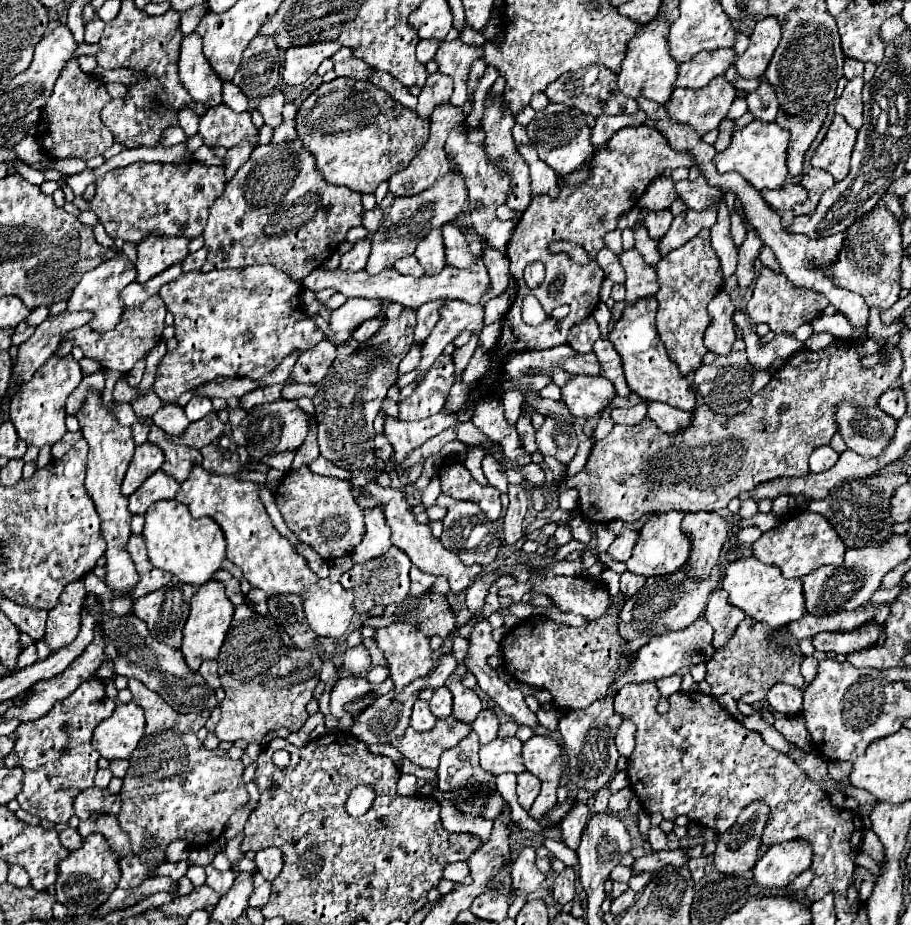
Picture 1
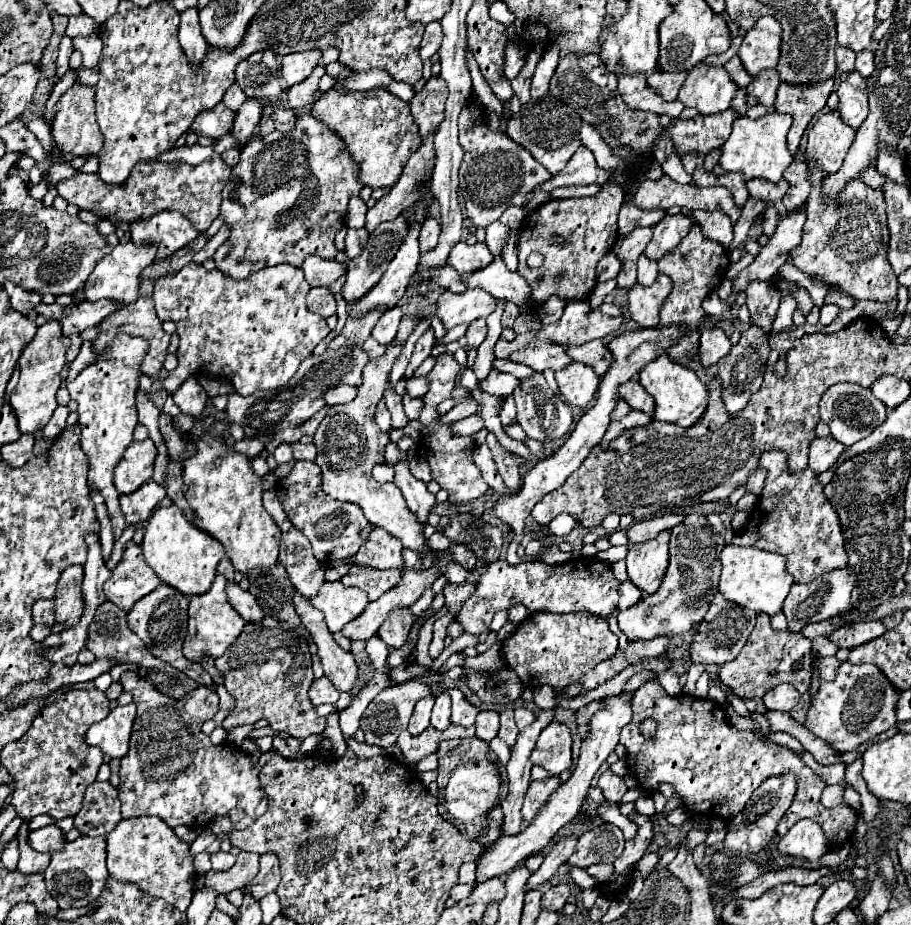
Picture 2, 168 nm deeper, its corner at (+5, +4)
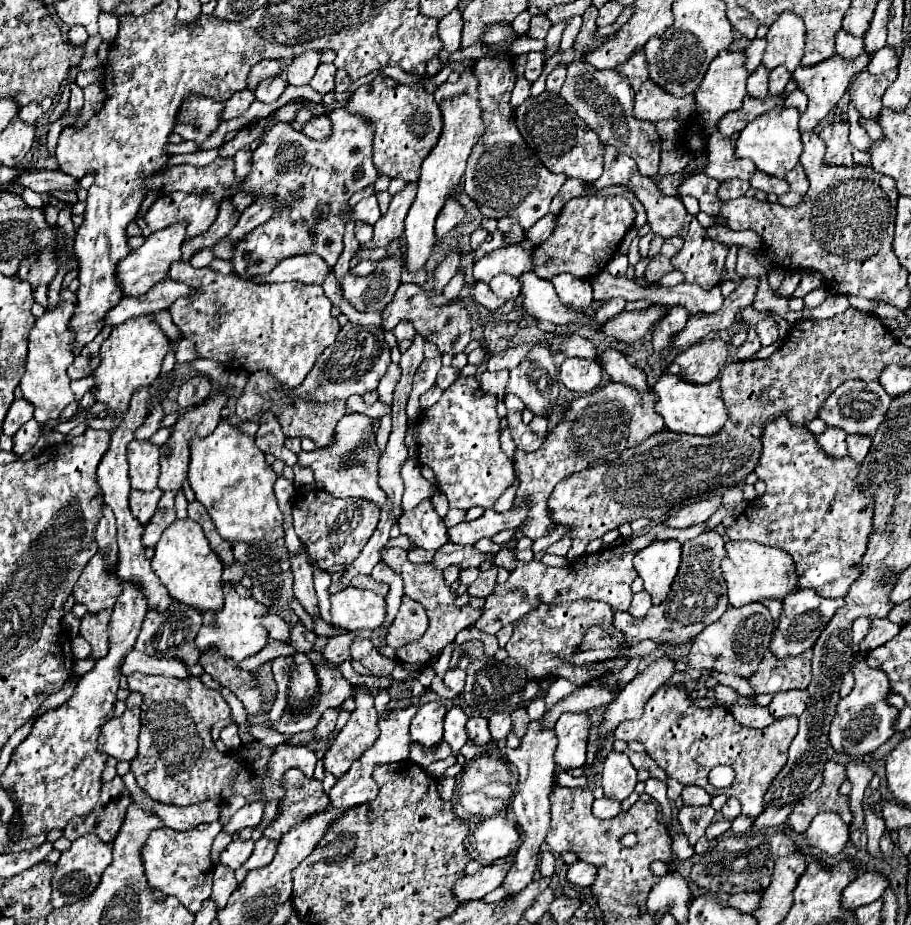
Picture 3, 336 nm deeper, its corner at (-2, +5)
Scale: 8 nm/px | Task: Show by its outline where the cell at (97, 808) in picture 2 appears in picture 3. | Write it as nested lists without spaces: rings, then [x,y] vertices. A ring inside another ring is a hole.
[[[115,776],[111,782],[105,782],[101,786],[101,796],[95,810],[85,816],[87,832],[95,832],[103,842],[113,842],[129,804],[129,790],[119,776]]]

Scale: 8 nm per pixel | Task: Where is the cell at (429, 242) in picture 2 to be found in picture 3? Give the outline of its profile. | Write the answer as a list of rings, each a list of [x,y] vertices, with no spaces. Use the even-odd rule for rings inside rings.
[[[447,198],[439,216],[437,216],[437,222],[435,222],[435,234],[437,238],[443,238],[445,234],[449,234],[463,218],[465,218],[465,208],[453,200],[453,198]]]

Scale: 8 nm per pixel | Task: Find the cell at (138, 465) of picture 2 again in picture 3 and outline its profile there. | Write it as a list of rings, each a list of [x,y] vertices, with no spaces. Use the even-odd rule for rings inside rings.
[[[133,440],[127,446],[129,480],[135,490],[153,490],[159,474],[159,448],[151,442]]]

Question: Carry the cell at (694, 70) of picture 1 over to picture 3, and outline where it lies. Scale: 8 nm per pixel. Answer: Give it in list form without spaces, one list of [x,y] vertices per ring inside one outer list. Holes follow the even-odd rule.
[[[647,80],[643,82],[641,90],[635,94],[635,108],[633,116],[637,120],[667,120],[667,118],[685,118],[683,122],[689,122],[695,116],[695,98],[673,98],[671,94],[665,94],[661,88],[657,88],[655,82]]]

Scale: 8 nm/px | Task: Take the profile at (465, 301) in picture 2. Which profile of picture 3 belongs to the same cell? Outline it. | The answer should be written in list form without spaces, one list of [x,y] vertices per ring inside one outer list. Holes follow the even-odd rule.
[[[497,274],[489,286],[497,296],[505,300],[515,300],[521,294],[521,282],[517,276],[511,274]]]

